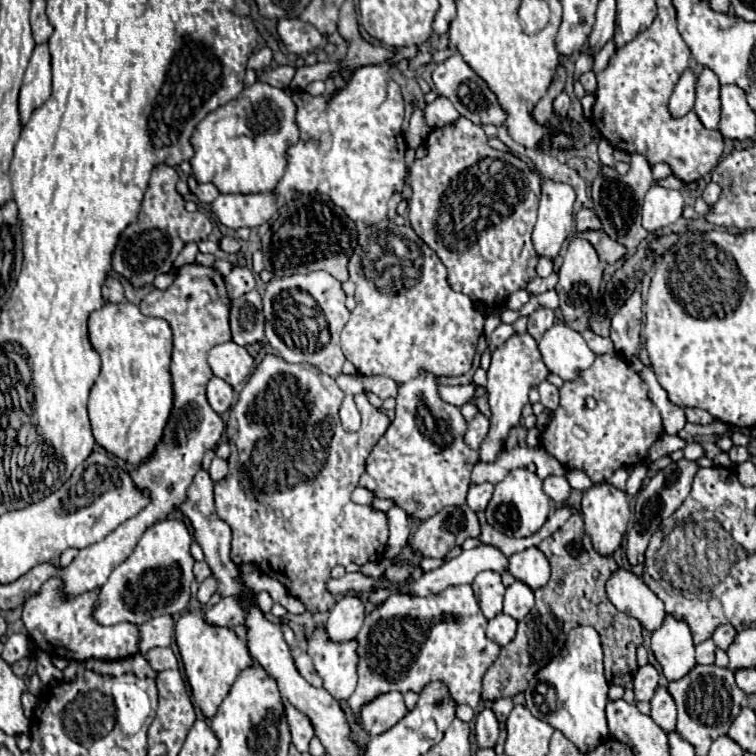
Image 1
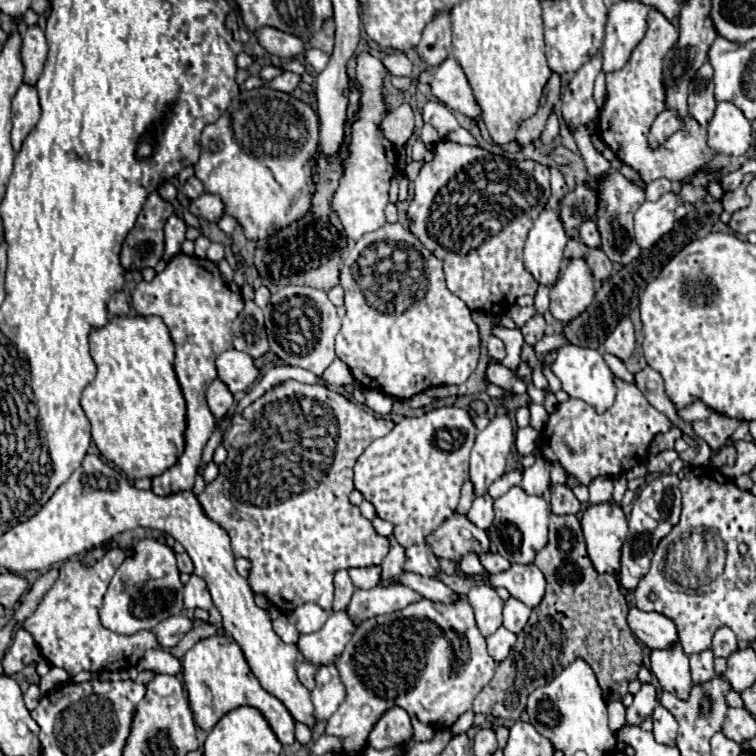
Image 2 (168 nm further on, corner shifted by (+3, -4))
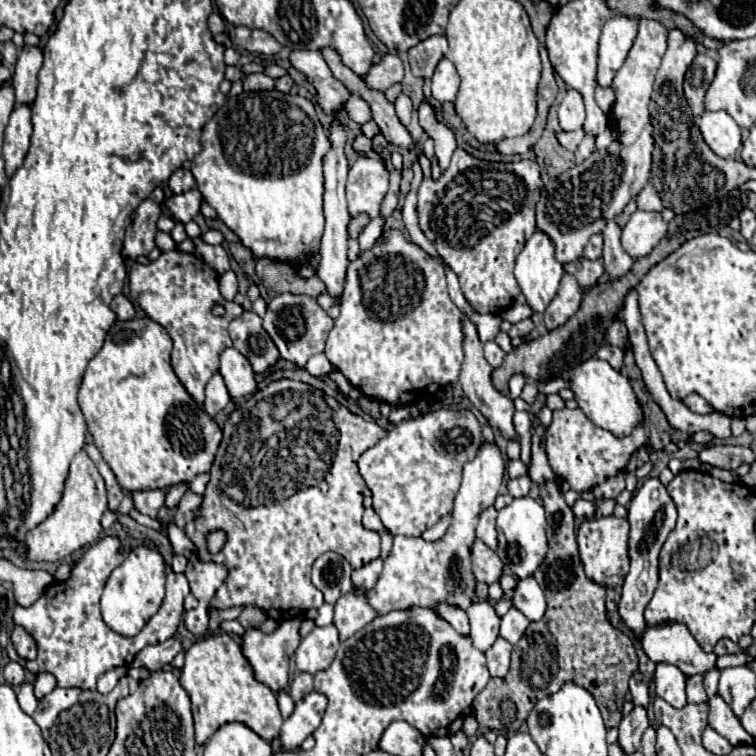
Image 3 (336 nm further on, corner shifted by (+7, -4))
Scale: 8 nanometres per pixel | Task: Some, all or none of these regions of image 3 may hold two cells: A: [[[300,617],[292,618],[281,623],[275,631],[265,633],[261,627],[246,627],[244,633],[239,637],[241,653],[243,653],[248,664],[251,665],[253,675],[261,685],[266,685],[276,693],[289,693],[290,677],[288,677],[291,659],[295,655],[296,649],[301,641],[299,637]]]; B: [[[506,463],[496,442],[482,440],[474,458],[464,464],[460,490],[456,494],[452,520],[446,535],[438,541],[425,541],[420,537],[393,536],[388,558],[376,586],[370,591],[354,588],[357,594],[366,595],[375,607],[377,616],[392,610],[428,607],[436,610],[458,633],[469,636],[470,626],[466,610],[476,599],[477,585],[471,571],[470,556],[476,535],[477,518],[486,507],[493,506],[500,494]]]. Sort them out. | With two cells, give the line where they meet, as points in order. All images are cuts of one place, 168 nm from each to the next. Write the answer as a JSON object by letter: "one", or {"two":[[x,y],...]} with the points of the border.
{"A":"one","B":{"two":[[435,608],[434,606],[439,601],[446,601],[457,604],[464,610]]}}

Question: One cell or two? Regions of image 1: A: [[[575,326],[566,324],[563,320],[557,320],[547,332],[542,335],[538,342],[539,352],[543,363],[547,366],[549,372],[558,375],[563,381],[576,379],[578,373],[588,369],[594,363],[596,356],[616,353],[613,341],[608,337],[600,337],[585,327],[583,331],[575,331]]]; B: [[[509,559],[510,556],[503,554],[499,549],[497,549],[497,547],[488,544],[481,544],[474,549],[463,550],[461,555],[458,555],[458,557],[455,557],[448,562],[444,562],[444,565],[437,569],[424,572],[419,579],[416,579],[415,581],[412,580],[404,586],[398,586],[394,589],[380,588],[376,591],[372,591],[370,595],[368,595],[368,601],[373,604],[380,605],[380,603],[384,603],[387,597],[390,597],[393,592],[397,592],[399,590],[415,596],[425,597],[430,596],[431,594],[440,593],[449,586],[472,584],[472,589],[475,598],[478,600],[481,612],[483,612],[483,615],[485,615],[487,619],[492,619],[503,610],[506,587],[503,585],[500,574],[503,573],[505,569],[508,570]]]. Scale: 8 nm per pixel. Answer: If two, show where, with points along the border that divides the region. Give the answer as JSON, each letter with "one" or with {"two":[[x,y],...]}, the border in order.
{"A":{"two":[[582,331],[581,335],[586,345],[596,355]]},"B":{"two":[[500,573],[490,569],[482,570],[472,583]]}}

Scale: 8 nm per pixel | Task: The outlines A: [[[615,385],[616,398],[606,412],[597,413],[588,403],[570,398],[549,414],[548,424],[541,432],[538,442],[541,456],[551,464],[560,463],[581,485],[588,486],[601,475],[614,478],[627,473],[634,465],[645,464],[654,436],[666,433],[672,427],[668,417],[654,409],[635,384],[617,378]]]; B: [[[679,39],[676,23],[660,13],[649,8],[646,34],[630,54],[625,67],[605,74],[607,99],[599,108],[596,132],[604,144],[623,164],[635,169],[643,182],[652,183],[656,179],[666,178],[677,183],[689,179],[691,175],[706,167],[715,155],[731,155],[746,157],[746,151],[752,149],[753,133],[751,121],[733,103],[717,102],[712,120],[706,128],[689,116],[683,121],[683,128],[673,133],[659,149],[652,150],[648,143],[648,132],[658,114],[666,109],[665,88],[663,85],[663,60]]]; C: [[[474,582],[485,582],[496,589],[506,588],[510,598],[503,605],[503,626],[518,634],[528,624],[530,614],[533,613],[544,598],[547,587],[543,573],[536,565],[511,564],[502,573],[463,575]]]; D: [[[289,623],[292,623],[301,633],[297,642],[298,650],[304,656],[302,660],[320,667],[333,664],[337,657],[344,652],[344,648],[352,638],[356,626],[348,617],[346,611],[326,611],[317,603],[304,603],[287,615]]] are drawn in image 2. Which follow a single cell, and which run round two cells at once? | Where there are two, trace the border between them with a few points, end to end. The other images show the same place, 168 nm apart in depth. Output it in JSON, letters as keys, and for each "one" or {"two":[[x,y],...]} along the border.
{"A":"one","B":{"two":[[706,128],[707,146],[715,154]]},"C":{"two":[[510,596],[521,600],[532,610]]},"D":{"two":[[332,611],[319,629],[301,634]]}}

